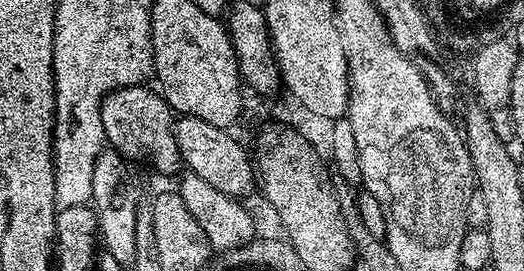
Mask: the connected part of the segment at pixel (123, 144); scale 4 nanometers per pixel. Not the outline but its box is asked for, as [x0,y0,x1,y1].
[101,85,183,175]

